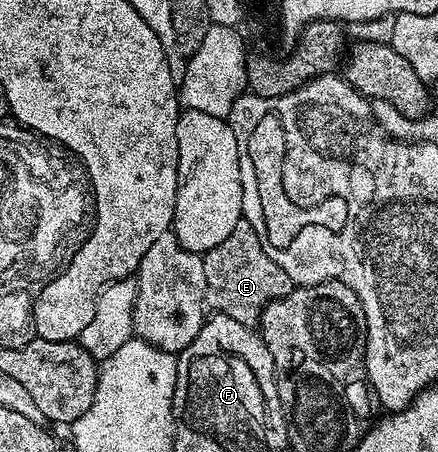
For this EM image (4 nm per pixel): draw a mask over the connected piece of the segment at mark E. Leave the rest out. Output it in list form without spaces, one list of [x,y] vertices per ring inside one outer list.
[[[240,220],[238,227],[218,243],[211,251],[203,254],[206,273],[205,299],[207,308],[226,315],[230,319],[238,319],[238,323],[249,327],[260,320],[262,311],[270,302],[290,295],[294,288],[290,275],[262,251],[262,243],[246,220]]]

